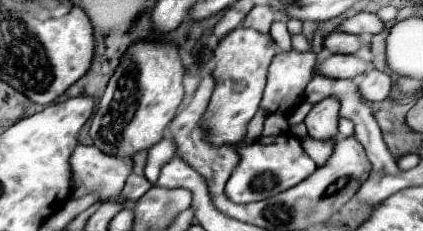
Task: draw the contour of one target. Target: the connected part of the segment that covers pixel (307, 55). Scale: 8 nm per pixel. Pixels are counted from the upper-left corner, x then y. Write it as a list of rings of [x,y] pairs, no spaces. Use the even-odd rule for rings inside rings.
[[[312,50],[280,52],[268,68],[262,106],[276,114],[292,112],[302,102],[304,88],[314,74],[316,60],[318,56]]]

